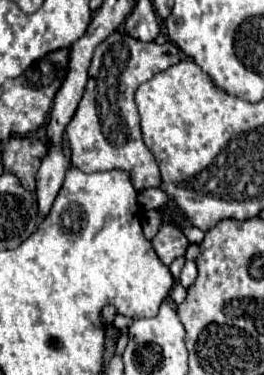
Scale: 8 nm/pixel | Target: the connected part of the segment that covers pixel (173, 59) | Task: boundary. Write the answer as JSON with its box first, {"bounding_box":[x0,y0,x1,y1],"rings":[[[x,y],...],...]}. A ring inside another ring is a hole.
{"bounding_box":[65,31,179,191],"rings":[[[115,31],[103,43],[99,43],[89,65],[89,79],[79,107],[65,127],[71,147],[71,163],[85,173],[109,169],[129,171],[137,191],[159,187],[163,179],[155,155],[143,143],[135,91],[155,73],[161,73],[179,61],[179,49],[171,41],[163,45],[155,41],[143,43],[127,33]]]}

